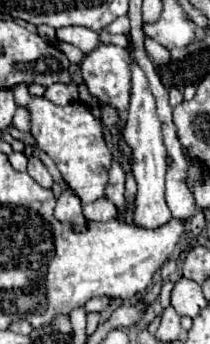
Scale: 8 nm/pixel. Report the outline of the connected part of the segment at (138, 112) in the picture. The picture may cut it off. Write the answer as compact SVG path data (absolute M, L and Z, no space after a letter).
M133 63L133 89L131 89L131 105L129 105L129 117L127 125L123 129L123 137L127 145L133 151L133 175L137 181L137 197L135 197L135 209L133 209L133 225L141 229L159 229L171 221L171 211L165 201L165 171L167 171L167 151L163 145L163 133L161 133L161 121L157 117L155 97L151 95L151 89L147 85L145 73Z

